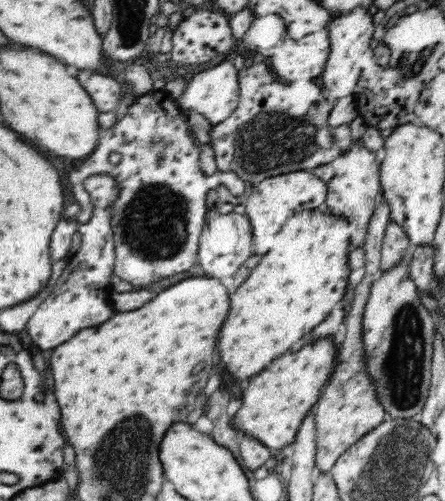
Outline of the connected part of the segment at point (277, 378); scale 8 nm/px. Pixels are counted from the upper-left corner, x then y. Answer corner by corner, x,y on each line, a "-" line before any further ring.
326,337
305,344
296,353
284,353
274,359
247,383
241,394
241,407
225,428
231,427
253,437
271,451
293,443
301,421
319,397
319,388
329,380
329,367
336,362
338,355
337,342

